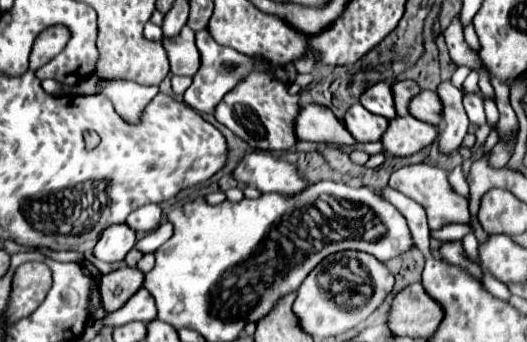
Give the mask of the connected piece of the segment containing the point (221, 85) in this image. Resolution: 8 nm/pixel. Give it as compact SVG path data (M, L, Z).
M206 29L196 33L196 47L200 51L202 65L200 65L200 71L194 75L192 85L184 93L184 103L190 105L192 109L196 109L198 113L214 113L218 101L222 101L222 97L226 93L230 93L230 89L234 89L234 85L238 85L238 81L244 81L244 77L248 77L254 71L274 73L274 77L278 77L284 83L292 83L294 77L296 77L296 67L294 65L274 65L274 63L266 61L266 57L258 57L258 55L246 57L242 53L236 53L230 47L218 45Z

